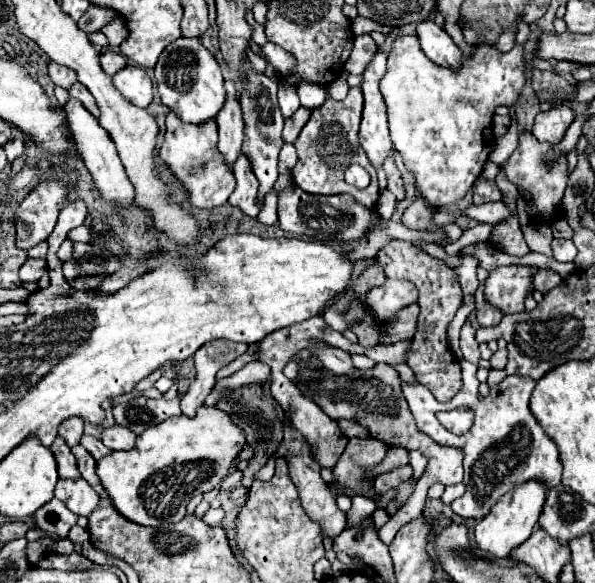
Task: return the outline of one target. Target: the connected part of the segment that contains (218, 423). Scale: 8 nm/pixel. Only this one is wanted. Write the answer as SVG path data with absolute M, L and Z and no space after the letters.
M202 406L194 418L182 414L150 426L136 438L132 450L100 458L96 474L118 514L140 526L160 528L166 522L180 522L194 494L216 488L228 476L244 442L242 430L230 422L228 414L214 406Z

